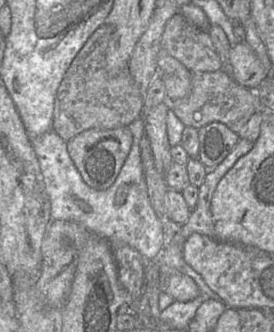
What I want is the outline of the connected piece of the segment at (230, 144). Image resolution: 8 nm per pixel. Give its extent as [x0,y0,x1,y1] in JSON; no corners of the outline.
[198,122,239,168]

